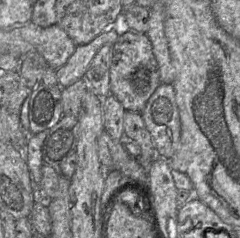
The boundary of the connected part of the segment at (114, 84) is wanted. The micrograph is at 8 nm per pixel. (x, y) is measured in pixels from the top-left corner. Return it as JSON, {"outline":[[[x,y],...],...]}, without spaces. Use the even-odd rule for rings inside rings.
{"outline":[[[133,30],[121,34],[113,45],[110,66],[110,91],[126,111],[141,113],[147,101],[160,86],[159,66],[148,36]]]}

